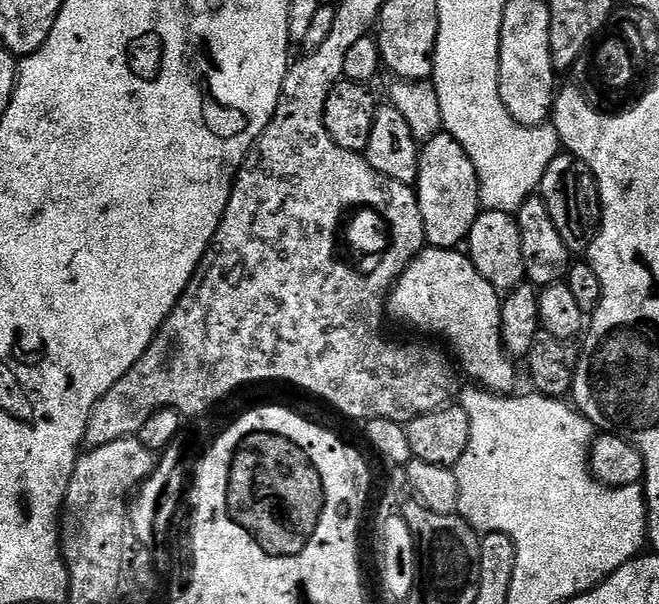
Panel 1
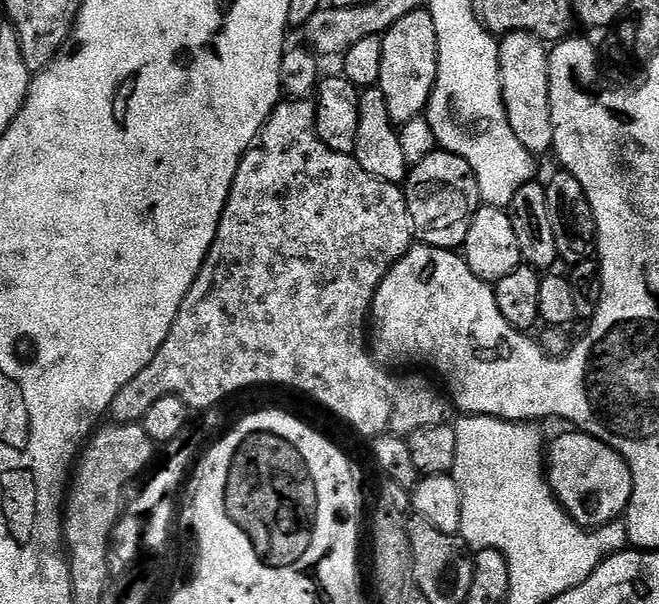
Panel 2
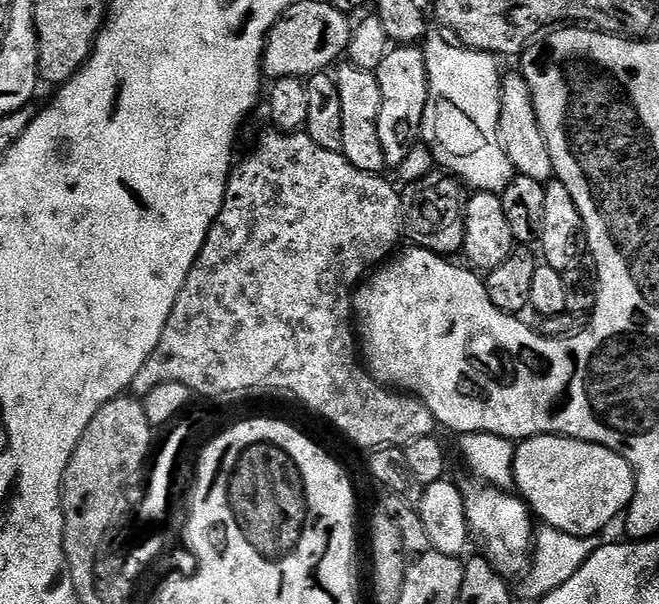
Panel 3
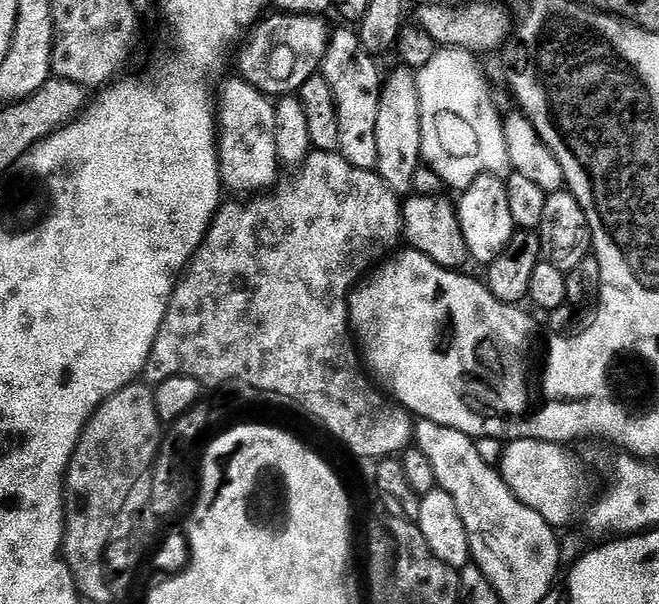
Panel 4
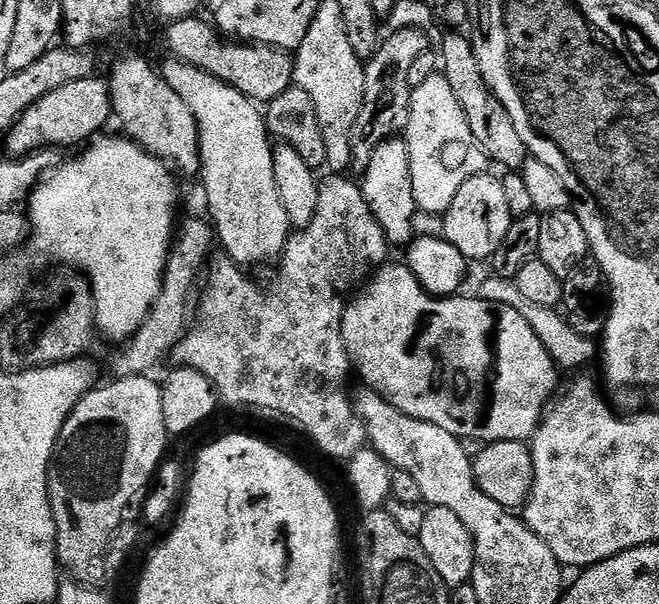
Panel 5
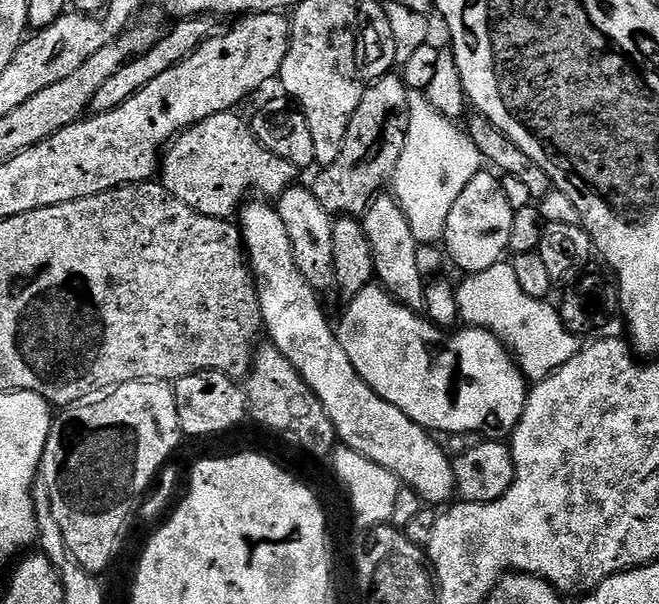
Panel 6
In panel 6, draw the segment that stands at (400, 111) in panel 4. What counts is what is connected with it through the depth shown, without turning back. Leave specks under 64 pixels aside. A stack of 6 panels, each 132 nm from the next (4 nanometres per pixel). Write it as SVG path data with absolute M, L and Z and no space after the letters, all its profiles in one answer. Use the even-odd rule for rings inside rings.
M381 194L372 201L362 217L364 233L372 247L374 276L381 288L407 308L423 309L426 277L418 272L418 241L410 230L410 222L400 209L395 195Z

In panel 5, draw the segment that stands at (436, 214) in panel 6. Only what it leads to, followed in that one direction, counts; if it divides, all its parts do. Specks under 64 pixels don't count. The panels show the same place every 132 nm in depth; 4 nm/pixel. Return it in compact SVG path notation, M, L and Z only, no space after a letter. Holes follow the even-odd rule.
M442 74L426 78L422 86L412 90L412 113L406 129L408 153L410 154L410 174L414 186L416 207L426 212L445 213L454 194L462 190L462 182L487 173L490 161L478 146L466 122L466 114L450 90L450 82Z

